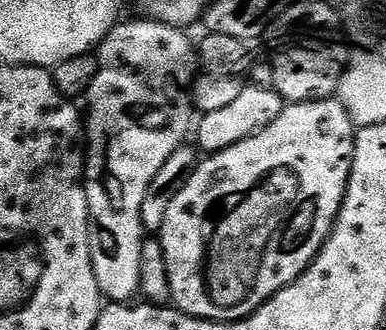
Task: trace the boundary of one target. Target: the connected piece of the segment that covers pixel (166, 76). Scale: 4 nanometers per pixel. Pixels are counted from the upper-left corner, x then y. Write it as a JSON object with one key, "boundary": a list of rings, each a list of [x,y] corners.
{"boundary":[[[153,20],[141,21],[119,21],[98,47],[98,75],[88,91],[90,118],[88,114],[84,122],[84,185],[90,209],[92,268],[103,299],[114,304],[126,304],[139,297],[140,252],[144,241],[140,208],[148,192],[148,184],[156,180],[156,172],[164,168],[164,160],[183,146],[189,130],[191,133],[192,87],[200,66],[195,43],[194,46],[190,43],[185,29]]]}

